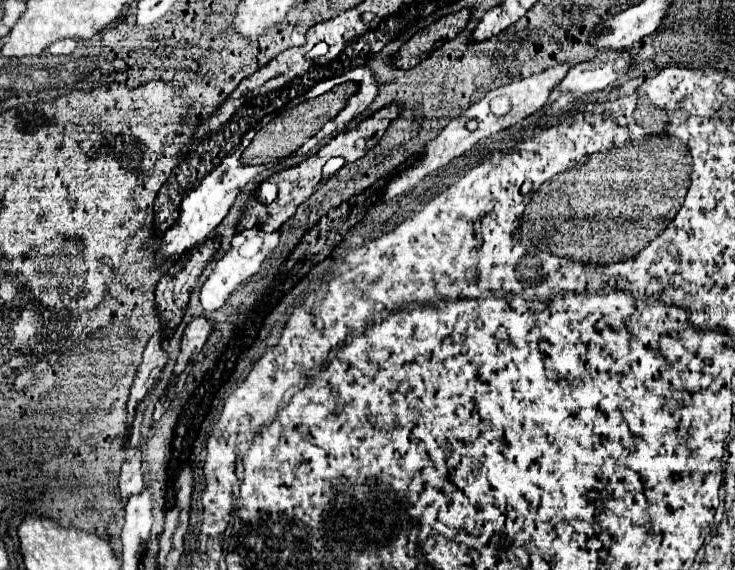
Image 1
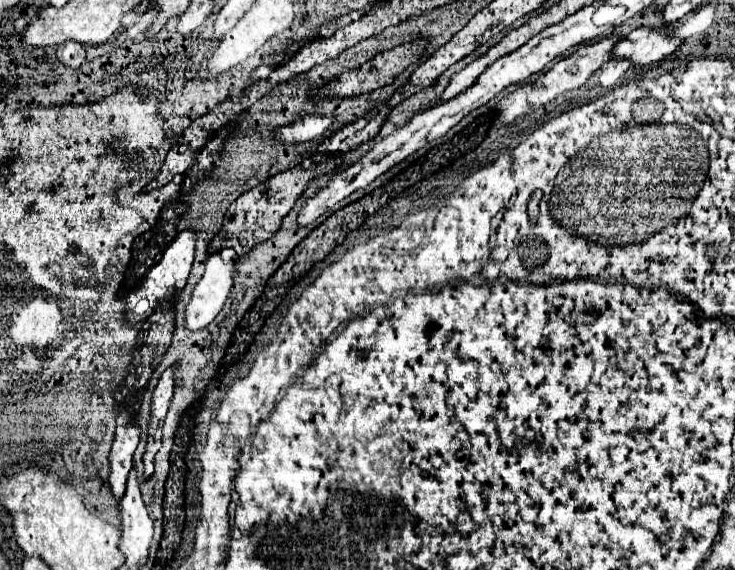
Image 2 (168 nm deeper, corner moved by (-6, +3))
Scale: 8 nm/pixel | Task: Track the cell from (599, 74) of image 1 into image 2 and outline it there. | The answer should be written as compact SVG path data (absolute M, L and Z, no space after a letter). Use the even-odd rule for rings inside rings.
M641 27L629 33L629 37L617 41L611 49L611 57L613 61L631 61L633 67L643 67L661 61L673 53L677 45L681 45L681 41L665 35L665 31L651 31Z

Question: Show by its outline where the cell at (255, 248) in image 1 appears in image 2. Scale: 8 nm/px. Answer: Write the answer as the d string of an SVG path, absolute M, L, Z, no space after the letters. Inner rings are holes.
M221 249L209 255L205 273L197 287L193 289L191 303L185 307L187 329L191 331L203 329L219 315L233 287L233 275L239 261L241 259L235 255L233 249Z

